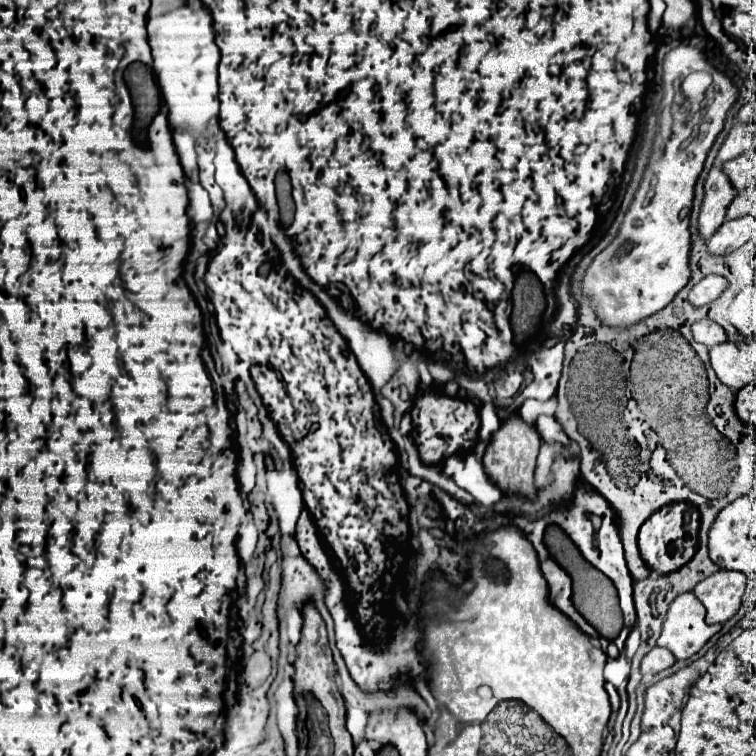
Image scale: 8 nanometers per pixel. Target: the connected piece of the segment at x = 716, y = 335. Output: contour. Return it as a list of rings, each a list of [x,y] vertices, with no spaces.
[[[712,319],[696,321],[692,325],[692,333],[694,333],[694,339],[698,343],[704,343],[706,347],[712,347],[712,345],[718,345],[718,343],[726,341],[726,331]]]

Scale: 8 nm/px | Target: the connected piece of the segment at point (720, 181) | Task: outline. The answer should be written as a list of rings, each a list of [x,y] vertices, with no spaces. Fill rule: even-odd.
[[[716,163],[710,169],[710,175],[704,185],[704,201],[700,211],[700,233],[708,239],[726,219],[726,209],[730,201],[736,197],[736,189],[732,187],[730,179],[722,171],[722,165]]]

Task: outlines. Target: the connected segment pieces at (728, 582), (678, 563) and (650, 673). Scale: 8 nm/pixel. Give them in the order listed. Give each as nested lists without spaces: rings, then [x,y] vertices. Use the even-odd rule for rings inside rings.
[[[720,569],[694,587],[694,595],[706,607],[706,623],[724,623],[740,609],[748,577],[742,571]]]
[[[684,501],[664,505],[640,527],[638,547],[640,547],[642,559],[648,563],[648,567],[652,567],[662,575],[678,571],[694,557],[698,547],[698,531],[700,531],[700,511],[696,505],[684,503]]]
[[[654,647],[644,659],[642,659],[642,665],[640,665],[640,671],[644,677],[654,677],[656,673],[672,667],[676,663],[676,657],[664,649],[664,647]]]

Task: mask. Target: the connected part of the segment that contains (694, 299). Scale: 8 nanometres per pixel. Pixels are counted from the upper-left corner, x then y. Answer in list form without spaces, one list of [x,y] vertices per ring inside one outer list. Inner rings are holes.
[[[708,275],[704,277],[698,285],[694,285],[690,289],[690,295],[688,295],[688,301],[694,305],[694,307],[702,307],[710,301],[714,301],[716,297],[720,297],[720,293],[728,287],[728,281],[722,277],[722,275]]]

